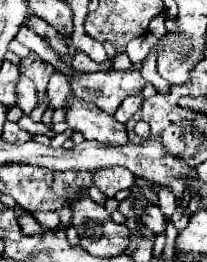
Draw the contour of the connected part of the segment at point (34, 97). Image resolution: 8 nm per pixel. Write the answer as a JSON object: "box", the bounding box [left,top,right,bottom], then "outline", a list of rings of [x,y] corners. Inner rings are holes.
{"box":[18,75,38,115],"outline":[[[24,75],[18,81],[18,107],[24,115],[30,115],[30,111],[38,107],[38,89],[34,81]]]}

